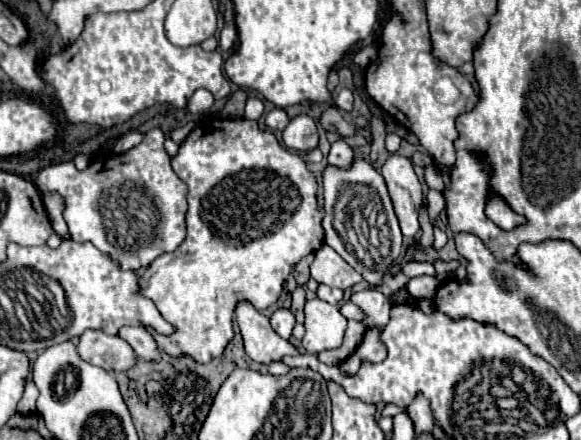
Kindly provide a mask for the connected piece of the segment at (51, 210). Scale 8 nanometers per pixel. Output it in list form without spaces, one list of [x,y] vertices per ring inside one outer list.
[[[45,192],[43,194],[43,204],[45,204],[45,212],[51,220],[51,226],[53,230],[57,230],[63,238],[69,238],[69,232],[67,232],[67,224],[63,220],[63,210],[65,210],[65,202],[59,194],[55,192]]]

